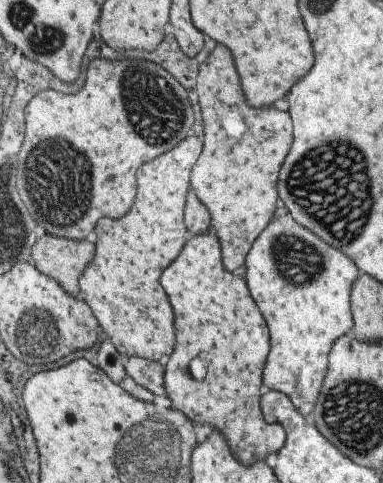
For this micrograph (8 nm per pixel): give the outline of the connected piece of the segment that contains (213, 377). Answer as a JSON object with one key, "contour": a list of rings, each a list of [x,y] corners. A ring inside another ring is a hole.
{"contour":[[[202,233],[188,236],[187,239],[178,257],[160,275],[160,285],[174,313],[174,349],[163,369],[164,393],[170,399],[170,408],[177,409],[191,422],[212,426],[226,441],[232,457],[240,465],[250,467],[256,461],[264,462],[270,453],[278,453],[286,439],[284,429],[278,423],[266,423],[258,407],[260,373],[268,353],[268,329],[246,289],[244,279],[222,269],[221,251],[216,237],[212,233]],[[194,357],[200,357],[208,363],[206,377],[202,381],[192,379],[188,373],[188,361]]]}

